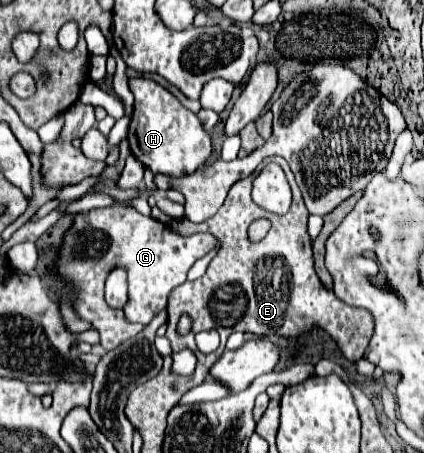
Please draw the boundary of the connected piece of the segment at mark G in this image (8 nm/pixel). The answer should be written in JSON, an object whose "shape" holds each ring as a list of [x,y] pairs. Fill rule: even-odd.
{"shape":[[[113,205],[105,209],[91,209],[91,215],[79,215],[75,219],[73,227],[65,235],[55,271],[77,287],[79,299],[75,303],[75,311],[99,331],[101,347],[111,351],[125,339],[137,335],[143,325],[149,325],[157,313],[167,309],[169,291],[185,283],[191,265],[207,255],[215,243],[217,239],[209,233],[179,235],[169,225],[153,217],[139,215],[125,205]],[[113,267],[125,267],[129,273],[129,303],[123,309],[125,315],[119,309],[109,309],[103,299],[103,283]]]}

